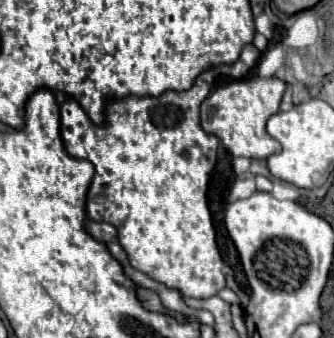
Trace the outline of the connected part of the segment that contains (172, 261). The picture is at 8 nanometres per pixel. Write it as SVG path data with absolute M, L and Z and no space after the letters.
M213 68L203 72L195 84L191 86L191 90L185 90L185 92L165 92L161 94L159 98L135 98L135 96L127 96L123 100L115 100L109 104L107 108L107 126L95 126L89 116L83 112L83 108L75 102L75 100L67 100L63 106L61 106L61 138L63 138L63 144L65 144L65 150L75 156L75 158L85 158L89 160L93 166L95 166L95 176L93 176L93 182L91 182L91 188L89 188L89 194L87 194L87 216L89 220L97 220L97 222L109 222L113 226L117 226L119 230L119 244L125 248L127 256L129 256L129 262L135 270L139 272L145 272L149 274L151 278L163 282L165 286L171 286L171 288L177 288L183 292L183 298L187 296L195 296L195 298L211 298L215 296L221 288L225 288L225 276L223 276L224 261L220 254L219 248L217 248L216 232L213 228L213 222L211 222L211 214L209 214L209 208L207 208L207 184L209 184L209 174L211 170L215 168L215 160L217 160L217 148L219 148L219 140L213 136L213 134L207 134L203 132L201 124L199 124L199 106L201 102L207 98L207 94L211 92L213 88Z

